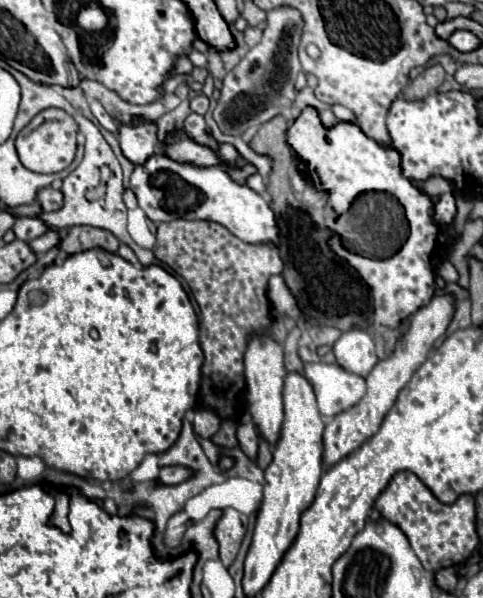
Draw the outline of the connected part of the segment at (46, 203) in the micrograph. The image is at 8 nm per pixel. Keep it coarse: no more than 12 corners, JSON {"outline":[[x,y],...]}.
{"outline":[[42,188],[38,200],[46,212],[60,210],[64,196],[60,190]]}

